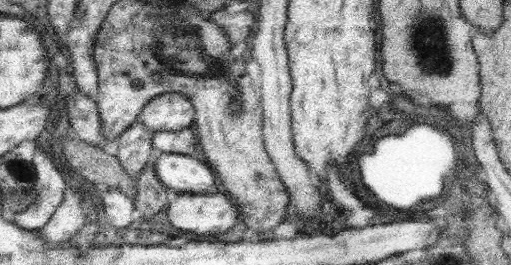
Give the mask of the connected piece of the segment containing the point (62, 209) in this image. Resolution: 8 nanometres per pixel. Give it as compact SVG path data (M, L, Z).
M66 186L60 205L36 232L46 245L58 246L66 243L85 223L82 196Z

